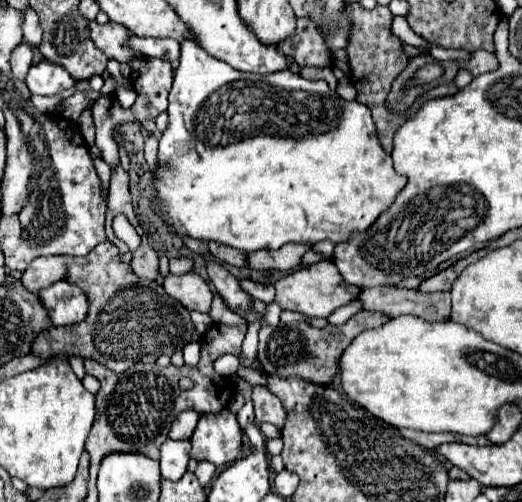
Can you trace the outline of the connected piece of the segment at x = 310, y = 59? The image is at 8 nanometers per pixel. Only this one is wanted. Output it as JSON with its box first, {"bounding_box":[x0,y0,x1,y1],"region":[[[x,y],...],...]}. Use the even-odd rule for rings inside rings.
{"bounding_box":[279,19,331,67],"region":[[[297,19],[295,37],[283,41],[279,49],[285,55],[291,55],[299,63],[299,67],[305,67],[305,65],[323,67],[331,63],[327,55],[327,47],[323,43],[321,29],[315,23],[311,23],[311,19]]]}

